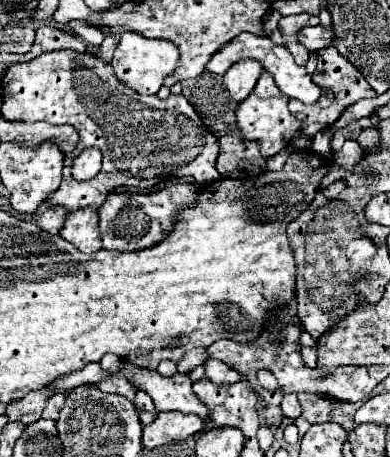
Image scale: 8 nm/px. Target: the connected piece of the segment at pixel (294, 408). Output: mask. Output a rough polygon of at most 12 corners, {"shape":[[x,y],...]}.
{"shape":[[295,394],[281,400],[281,410],[287,418],[301,416],[301,404]]}

